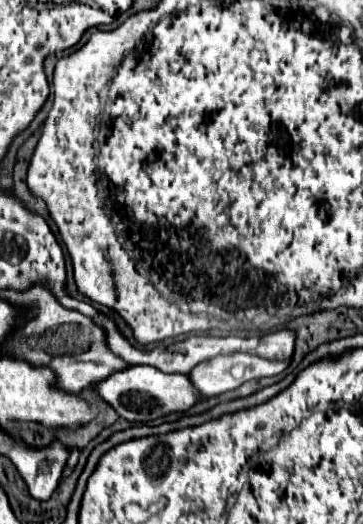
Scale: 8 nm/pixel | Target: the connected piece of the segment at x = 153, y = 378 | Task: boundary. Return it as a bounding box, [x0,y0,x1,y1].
[91,365,201,421]

